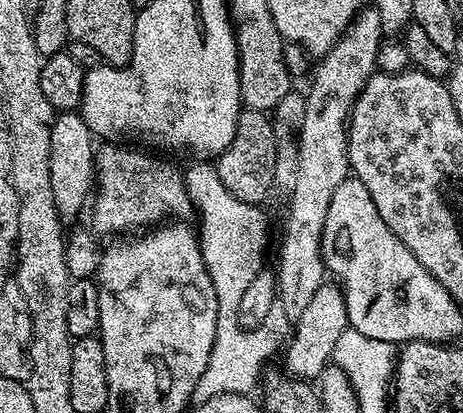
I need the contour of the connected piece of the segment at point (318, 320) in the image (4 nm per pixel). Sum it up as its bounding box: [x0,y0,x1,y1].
[285,281,348,380]

